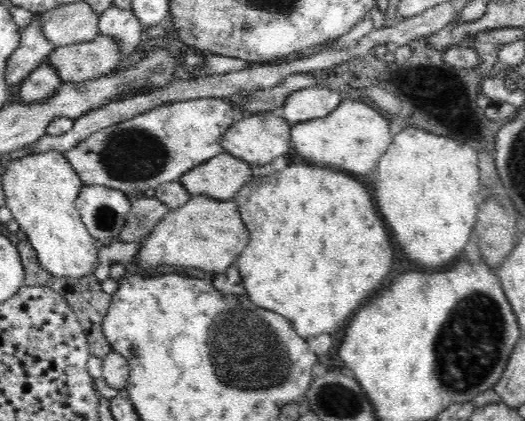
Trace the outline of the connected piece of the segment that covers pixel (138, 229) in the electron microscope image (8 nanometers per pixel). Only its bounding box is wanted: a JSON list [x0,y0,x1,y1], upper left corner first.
[119,196,170,242]

